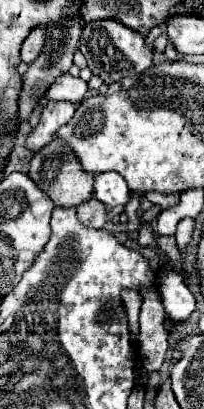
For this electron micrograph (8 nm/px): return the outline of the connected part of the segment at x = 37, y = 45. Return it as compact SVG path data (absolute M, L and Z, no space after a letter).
M43 27L39 29L33 29L29 33L29 37L23 41L23 47L21 47L21 59L29 65L29 61L35 61L43 49L43 41L45 41L47 33Z

